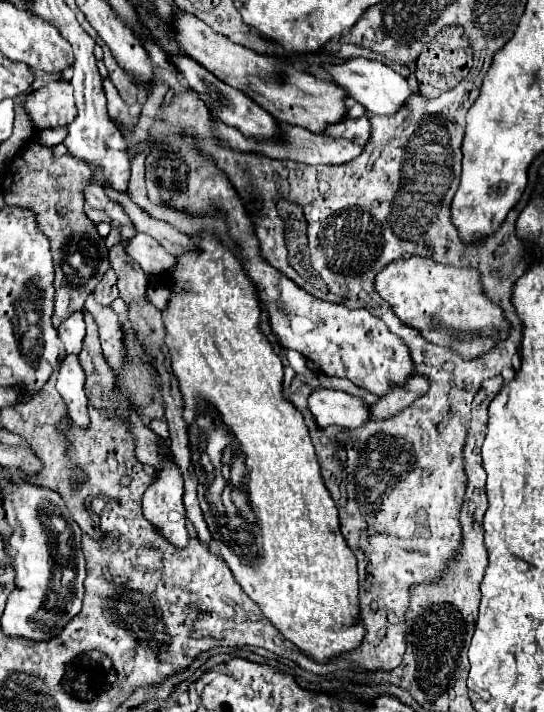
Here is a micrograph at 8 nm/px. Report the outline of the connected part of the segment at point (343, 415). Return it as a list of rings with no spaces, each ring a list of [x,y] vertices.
[[[319,388],[309,396],[309,410],[321,428],[331,424],[343,428],[359,428],[365,426],[365,422],[371,418],[369,404],[363,398],[327,388]]]

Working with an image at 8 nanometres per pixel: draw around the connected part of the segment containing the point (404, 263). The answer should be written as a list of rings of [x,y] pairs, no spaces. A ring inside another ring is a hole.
[[[431,258],[395,260],[375,276],[375,292],[389,302],[399,320],[419,330],[429,342],[453,348],[461,358],[479,358],[505,342],[511,332],[503,308],[489,302],[475,268],[451,268]]]

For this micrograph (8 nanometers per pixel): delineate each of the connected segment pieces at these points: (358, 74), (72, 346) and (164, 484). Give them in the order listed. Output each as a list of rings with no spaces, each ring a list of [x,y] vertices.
[[[351,58],[345,60],[343,64],[327,64],[325,70],[329,72],[331,80],[339,86],[343,86],[349,96],[357,102],[361,102],[367,112],[371,114],[379,114],[379,116],[391,116],[395,114],[395,110],[399,110],[399,106],[403,106],[403,102],[407,102],[407,98],[415,92],[415,84],[411,84],[409,80],[405,80],[403,76],[399,76],[397,72],[393,72],[391,68],[387,68],[381,62],[375,60],[367,60],[367,58]]]
[[[83,312],[71,314],[61,326],[59,326],[59,340],[63,342],[63,348],[67,354],[79,354],[81,344],[85,336],[85,322]]]
[[[169,456],[163,458],[163,470],[157,474],[155,482],[145,490],[143,494],[143,516],[163,534],[167,542],[171,542],[177,548],[185,548],[189,542],[189,530],[187,530],[187,518],[185,518],[185,506],[183,506],[183,478],[179,468],[175,468],[173,460]]]

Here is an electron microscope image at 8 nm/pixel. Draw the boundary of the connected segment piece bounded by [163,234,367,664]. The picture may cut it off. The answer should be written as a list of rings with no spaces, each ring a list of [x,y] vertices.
[[[211,234],[193,236],[193,240],[203,252],[179,256],[177,268],[169,272],[165,280],[165,284],[171,286],[171,302],[163,310],[167,328],[165,342],[173,358],[173,372],[179,380],[185,414],[199,414],[199,408],[207,404],[215,408],[221,422],[237,436],[249,470],[249,504],[255,512],[257,526],[257,534],[249,534],[251,538],[247,538],[251,542],[229,544],[217,540],[217,550],[239,586],[253,598],[267,620],[305,656],[327,664],[339,654],[357,650],[367,632],[359,618],[357,558],[339,532],[337,508],[323,484],[303,416],[283,396],[283,364],[259,330],[261,308],[253,282],[243,274],[239,258],[223,248]]]

